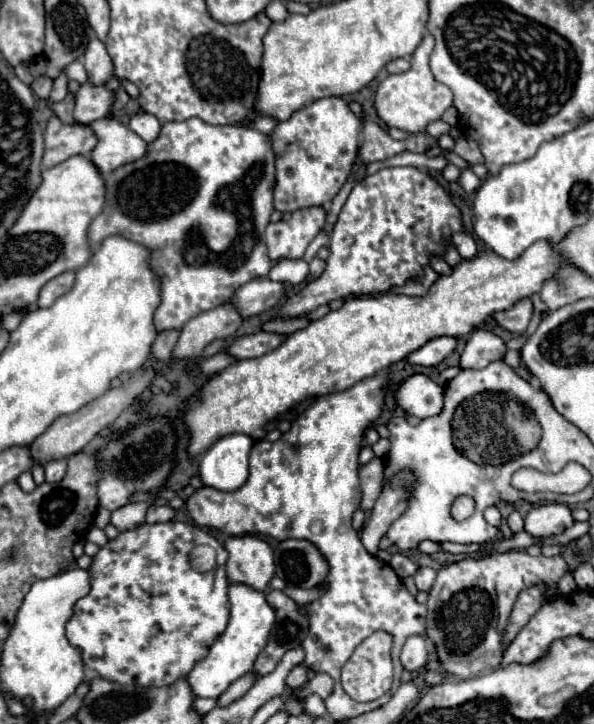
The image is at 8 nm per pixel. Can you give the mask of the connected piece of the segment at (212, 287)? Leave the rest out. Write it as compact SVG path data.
M189 118L183 122L167 122L161 128L161 134L155 142L149 144L147 154L141 160L135 160L131 164L125 164L121 168L117 168L115 172L111 172L105 178L105 186L107 186L107 196L105 196L105 208L103 212L93 220L91 228L89 228L89 244L91 248L97 248L107 236L119 234L125 236L133 242L139 242L147 248L153 250L151 254L151 266L153 270L161 276L161 306L157 308L155 314L155 322L157 322L157 330L171 330L171 328L181 328L187 320L191 320L193 316L211 310L223 302L227 302L233 292L237 292L237 288L241 288L243 284L247 284L251 278L259 278L259 276L267 276L271 270L271 260L267 256L267 246L265 246L265 226L269 224L269 216L273 212L273 186L275 186L275 150L271 144L271 138L251 126L211 126L205 124L199 118Z

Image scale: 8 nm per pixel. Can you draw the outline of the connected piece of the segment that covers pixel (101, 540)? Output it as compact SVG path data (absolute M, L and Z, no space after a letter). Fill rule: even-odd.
M91 526L85 538L87 538L89 542L95 542L97 546L105 546L105 544L107 544L107 540L109 540L109 538L105 536L105 532L103 532L101 528L97 528L97 526Z

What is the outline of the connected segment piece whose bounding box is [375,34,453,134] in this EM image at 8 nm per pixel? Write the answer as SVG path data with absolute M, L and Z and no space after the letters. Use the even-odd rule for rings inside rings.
M425 34L423 42L417 46L417 50L411 56L411 70L403 74L391 74L379 84L379 90L375 96L375 108L377 108L379 118L387 126L395 126L395 128L415 134L415 132L425 130L429 122L439 120L443 112L453 104L453 92L445 84L437 82L429 68L429 56L431 56L433 44L435 44L433 36Z

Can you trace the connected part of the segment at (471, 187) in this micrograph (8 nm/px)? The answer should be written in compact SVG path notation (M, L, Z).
M463 170L463 172L461 172L461 178L459 178L459 184L461 184L461 188L463 188L467 194L473 194L473 192L479 188L481 180L479 180L471 170Z

